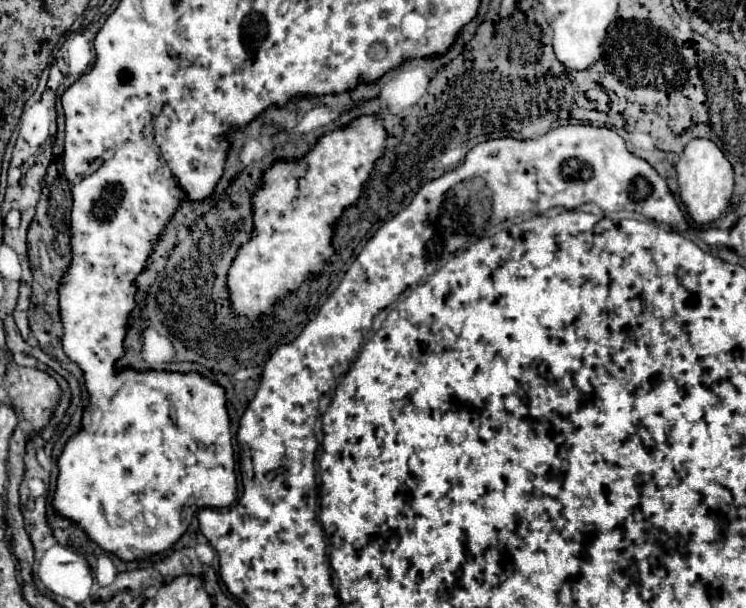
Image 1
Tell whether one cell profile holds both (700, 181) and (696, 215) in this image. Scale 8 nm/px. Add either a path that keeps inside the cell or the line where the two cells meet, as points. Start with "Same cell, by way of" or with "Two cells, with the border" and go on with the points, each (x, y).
Same cell, by way of (703, 198)

